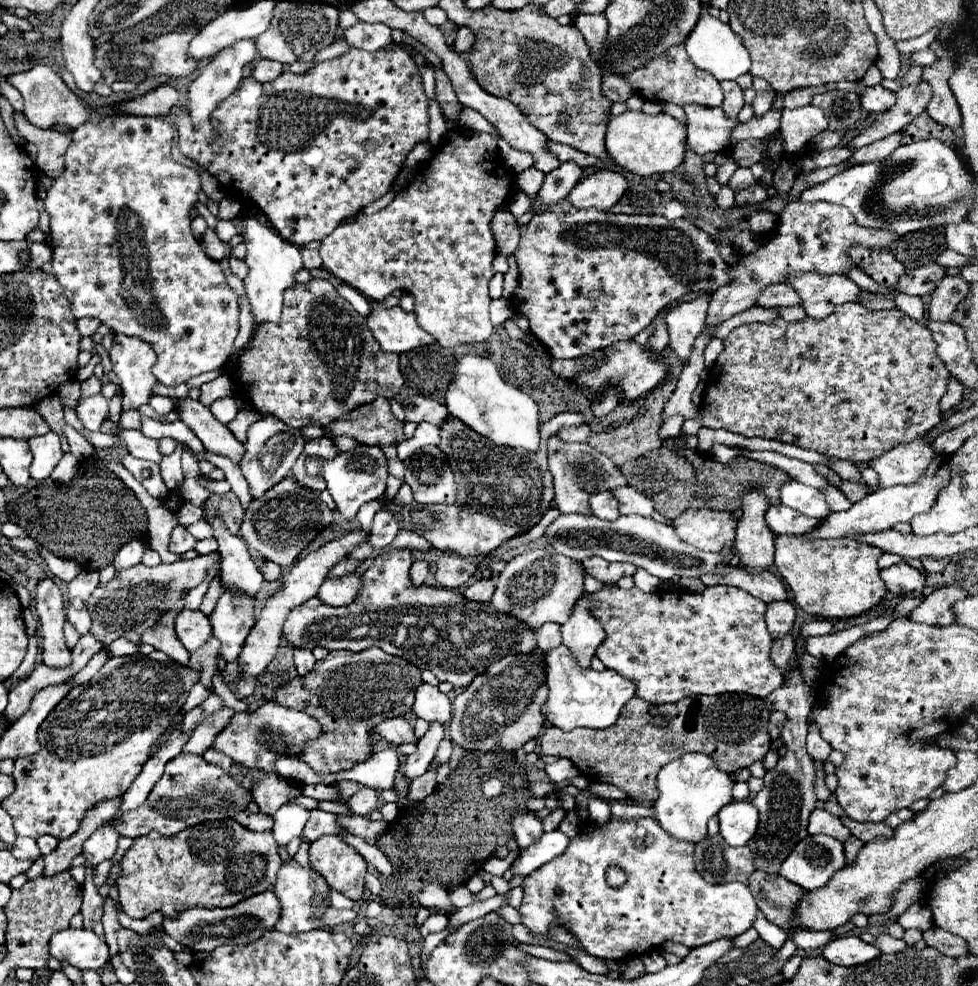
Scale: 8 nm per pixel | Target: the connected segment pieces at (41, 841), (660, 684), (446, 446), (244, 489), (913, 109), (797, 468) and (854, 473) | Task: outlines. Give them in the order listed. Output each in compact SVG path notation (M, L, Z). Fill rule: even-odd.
M42 836L42 838L38 838L36 842L38 842L38 848L40 848L40 852L42 852L44 856L50 854L50 852L58 846L58 838L56 838L56 836Z
M604 584L598 592L584 592L584 600L592 604L590 614L602 624L606 640L598 646L596 656L606 668L634 680L638 684L636 696L650 704L678 702L692 694L724 694L744 692L766 698L776 690L784 676L770 658L772 638L766 630L766 602L754 598L742 588L734 586L706 586L704 592L694 594L688 590L656 590L644 594L642 590L618 588Z
M582 414L554 416L550 422L542 424L540 450L528 454L524 450L496 446L494 442L488 442L484 436L464 426L464 422L448 416L444 420L444 426L440 426L438 446L448 456L448 462L454 468L460 490L458 504L422 506L412 498L412 490L402 484L394 500L386 500L386 494L380 498L382 508L388 508L400 528L414 530L438 550L450 550L454 554L470 558L484 556L490 550L498 548L504 540L528 532L534 524L540 522L554 498L552 474L546 462L546 438L560 428L572 428L580 424L584 424Z
M212 452L198 454L196 458L198 458L198 460L204 460L204 458L206 458L206 460L210 460L212 464L216 464L220 470L224 470L226 482L232 486L232 492L240 498L240 502L242 502L244 508L248 506L248 500L252 500L252 496L250 496L250 486L248 486L246 478L242 476L240 468L238 468L234 462L230 462L230 460L224 458L224 456L216 456L216 454L212 454Z
M920 80L916 86L902 86L896 92L896 104L888 108L886 112L878 114L876 122L860 132L856 138L852 138L846 148L856 150L862 146L868 146L870 142L882 140L890 136L892 132L900 132L904 126L908 126L920 112L926 110L928 102L932 98L932 86L928 82Z
M746 448L742 450L742 456L772 464L776 468L782 468L784 472L790 474L790 478L796 478L804 484L810 484L810 486L816 486L816 488L828 488L830 486L830 482L826 478L822 478L820 474L814 472L812 464L806 464L802 460L788 458L788 456L782 456L782 454L772 454L772 452L754 452L754 450L746 450Z
M828 456L828 466L840 476L840 478L846 478L846 480L854 480L854 482L860 482L860 470L858 466L846 462L846 460L838 460L838 458L832 458Z

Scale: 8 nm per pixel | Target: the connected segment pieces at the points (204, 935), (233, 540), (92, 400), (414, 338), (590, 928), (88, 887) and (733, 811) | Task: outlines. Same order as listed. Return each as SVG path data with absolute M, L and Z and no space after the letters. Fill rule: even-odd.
M266 890L262 894L254 894L244 902L238 902L230 908L188 908L176 920L164 920L162 928L180 944L190 946L196 952L212 952L216 946L224 944L248 944L258 940L266 930L274 930L280 920L280 902L274 890Z
M210 516L206 520L214 528L214 538L220 544L218 552L222 554L222 584L236 588L240 596L254 598L264 578L256 568L246 542L240 536L232 536L218 516Z
M102 392L94 394L76 406L76 414L88 430L98 430L102 420L108 416L108 398Z
M368 298L370 302L370 314L366 316L366 322L368 322L368 328L372 330L374 338L378 340L380 344L380 350L384 352L408 352L408 350L414 350L418 346L424 346L424 344L432 344L434 338L432 334L428 334L426 330L422 330L416 322L416 312L404 312L400 306L394 306L394 308L388 308L384 306L380 300L372 300Z
M612 818L606 828L588 826L588 830L580 830L578 836L570 840L570 846L564 854L554 858L554 862L548 862L534 870L522 886L524 898L518 910L522 914L522 924L526 924L535 935L547 939L549 925L559 925L568 932L570 930L588 954L612 960L640 956L644 952L660 948L664 942L678 942L692 950L722 936L738 936L754 924L760 912L756 898L746 884L732 882L714 886L704 882L694 866L694 844L672 838L670 834L660 830L660 826L656 826L656 820L652 818ZM612 864L624 868L628 874L628 882L622 888L610 888L604 880L604 872Z
M86 868L86 882L82 886L82 894L84 894L84 902L82 902L82 916L84 916L84 928L90 928L100 922L102 918L102 904L104 898L98 894L96 886L94 886L94 868Z
M750 800L730 802L718 812L720 836L732 846L746 846L758 828L758 810Z

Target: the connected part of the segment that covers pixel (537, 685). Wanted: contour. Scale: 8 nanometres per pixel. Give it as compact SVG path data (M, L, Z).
M534 650L534 654L508 654L508 658L494 662L484 674L478 674L472 684L456 696L448 726L450 740L456 740L456 744L466 750L514 752L540 734L546 700L548 686L544 652Z

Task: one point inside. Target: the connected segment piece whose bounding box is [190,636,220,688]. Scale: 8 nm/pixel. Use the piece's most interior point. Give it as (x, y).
(205, 660)

